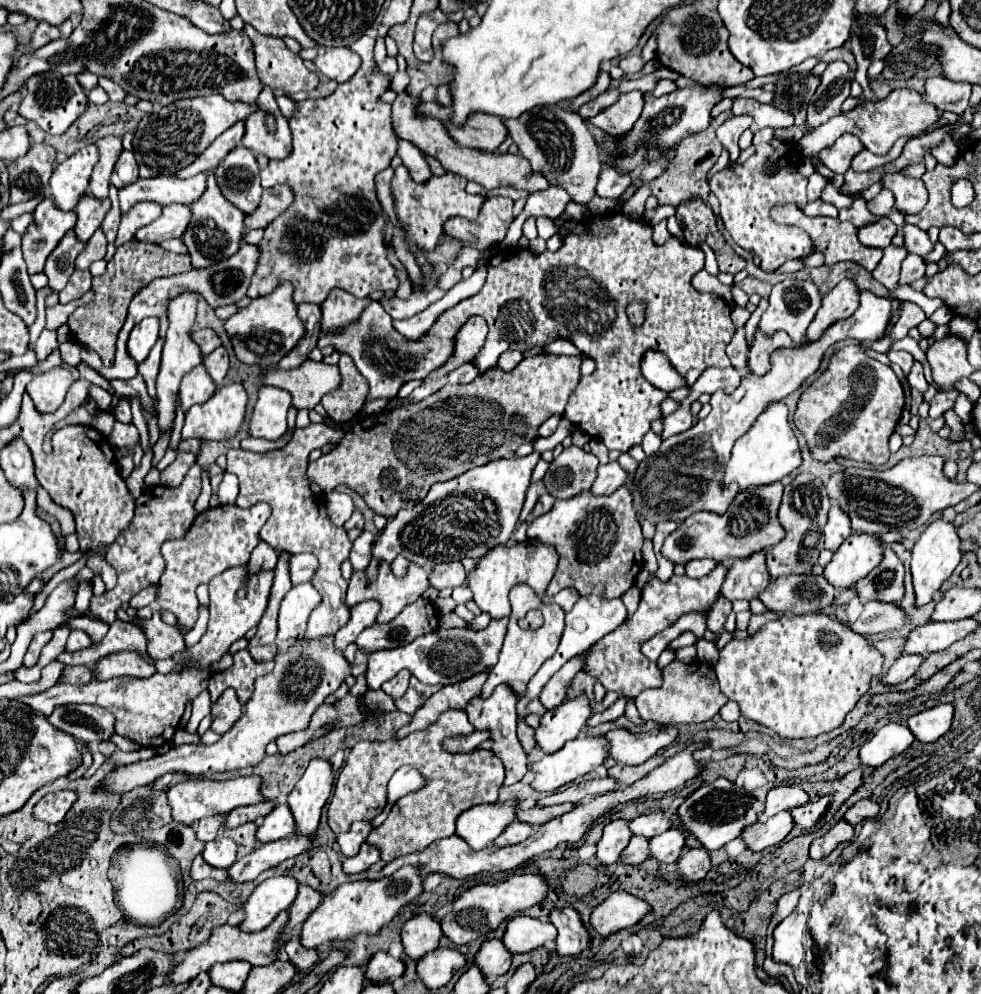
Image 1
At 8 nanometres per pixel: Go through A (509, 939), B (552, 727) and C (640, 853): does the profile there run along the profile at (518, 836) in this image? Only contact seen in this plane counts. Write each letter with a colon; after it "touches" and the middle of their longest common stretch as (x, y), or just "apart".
A: apart
B: apart
C: apart

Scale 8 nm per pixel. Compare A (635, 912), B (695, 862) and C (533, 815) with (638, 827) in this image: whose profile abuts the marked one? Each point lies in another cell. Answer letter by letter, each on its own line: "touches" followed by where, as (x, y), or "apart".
A: apart
B: apart
C: apart

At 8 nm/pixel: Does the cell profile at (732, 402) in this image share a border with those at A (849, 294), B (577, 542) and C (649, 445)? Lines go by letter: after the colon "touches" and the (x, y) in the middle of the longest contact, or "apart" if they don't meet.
A: touches (838, 319)
B: touches (632, 500)
C: touches (657, 448)

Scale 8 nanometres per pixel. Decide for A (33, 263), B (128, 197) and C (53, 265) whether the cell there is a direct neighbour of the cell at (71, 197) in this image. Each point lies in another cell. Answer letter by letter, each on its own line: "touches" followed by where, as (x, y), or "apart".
A: touches (57, 205)
B: apart
C: apart

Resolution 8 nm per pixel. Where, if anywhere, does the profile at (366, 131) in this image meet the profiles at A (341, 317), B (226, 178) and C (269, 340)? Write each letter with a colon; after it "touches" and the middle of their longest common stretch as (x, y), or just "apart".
A: touches (343, 289)
B: touches (260, 179)
C: touches (277, 287)

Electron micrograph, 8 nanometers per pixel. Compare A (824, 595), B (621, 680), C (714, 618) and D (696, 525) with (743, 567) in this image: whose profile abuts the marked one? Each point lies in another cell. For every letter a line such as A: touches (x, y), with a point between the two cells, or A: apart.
A: touches (764, 589)
B: touches (723, 582)
C: touches (726, 597)
D: touches (750, 553)

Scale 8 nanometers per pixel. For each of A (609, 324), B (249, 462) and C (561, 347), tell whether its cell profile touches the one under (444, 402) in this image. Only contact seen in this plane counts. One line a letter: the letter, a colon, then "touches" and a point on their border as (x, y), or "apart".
A: touches (571, 395)
B: touches (312, 481)
C: touches (561, 355)

